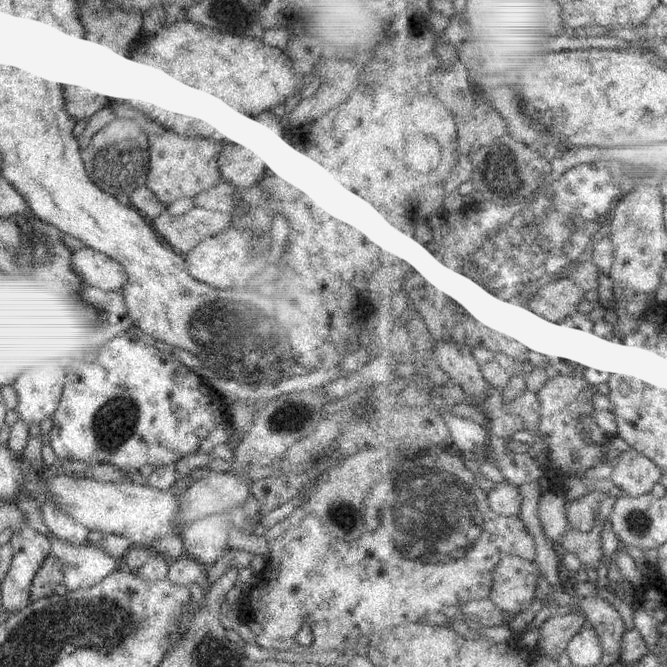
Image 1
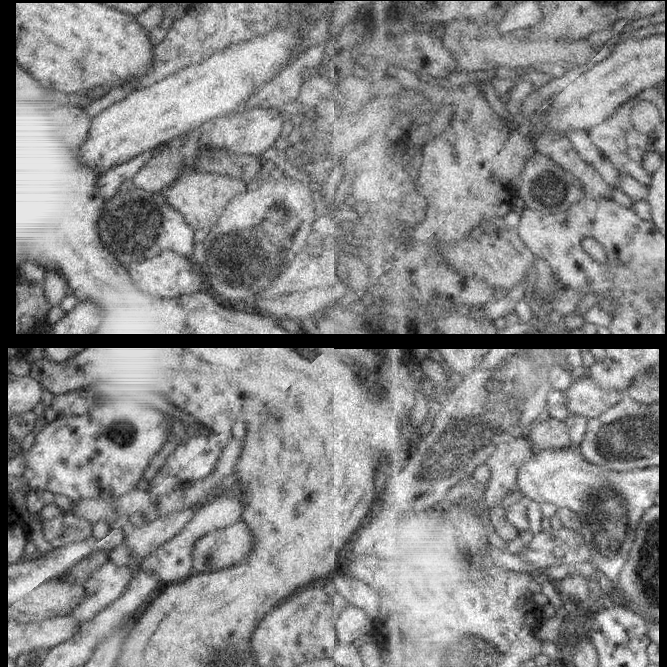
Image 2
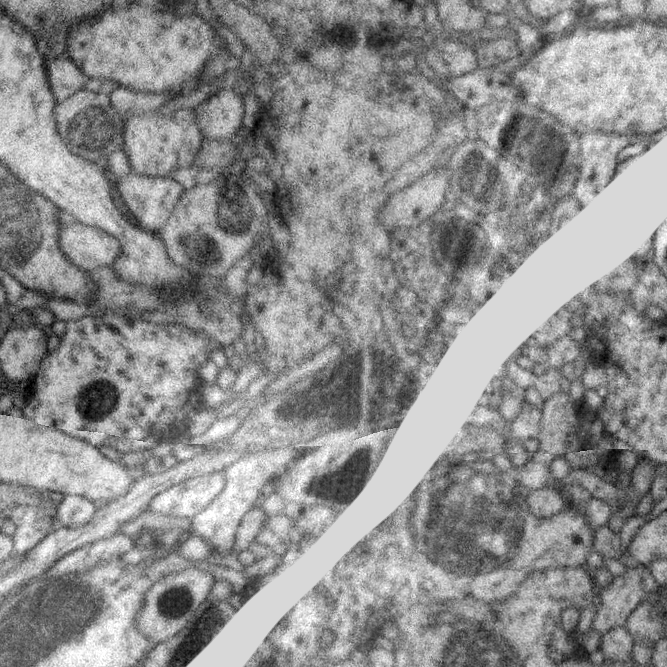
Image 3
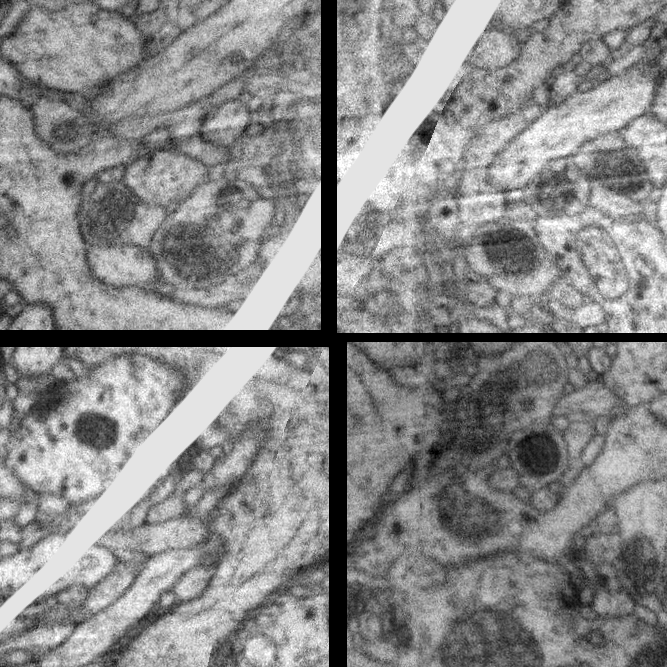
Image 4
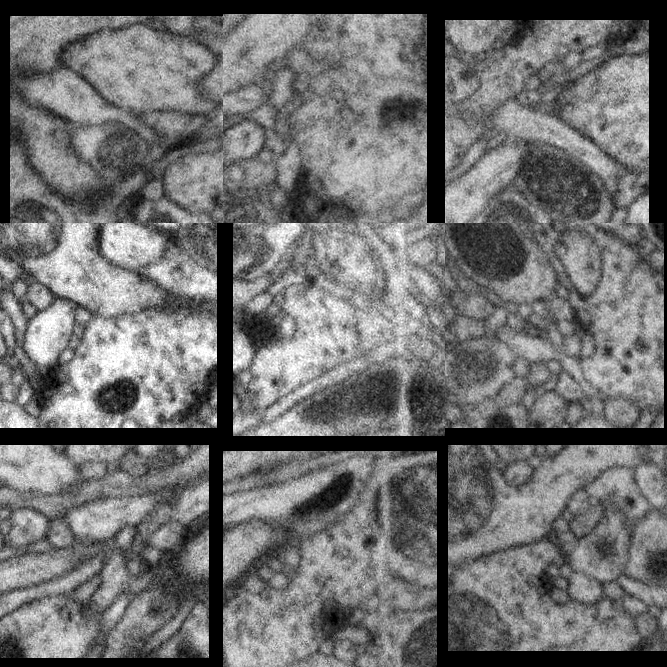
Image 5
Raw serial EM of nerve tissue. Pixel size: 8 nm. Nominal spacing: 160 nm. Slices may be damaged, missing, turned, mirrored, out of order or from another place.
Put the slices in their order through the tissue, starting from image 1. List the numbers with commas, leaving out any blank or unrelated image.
1, 3, 5, 4, 2

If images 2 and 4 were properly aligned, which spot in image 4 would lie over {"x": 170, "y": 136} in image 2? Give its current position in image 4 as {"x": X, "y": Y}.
{"x": 134, "y": 126}

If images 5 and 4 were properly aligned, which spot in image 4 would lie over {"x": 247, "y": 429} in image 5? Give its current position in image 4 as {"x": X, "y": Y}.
{"x": 238, "y": 478}

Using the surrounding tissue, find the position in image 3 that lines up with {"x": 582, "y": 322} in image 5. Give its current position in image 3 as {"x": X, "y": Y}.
{"x": 589, "y": 359}

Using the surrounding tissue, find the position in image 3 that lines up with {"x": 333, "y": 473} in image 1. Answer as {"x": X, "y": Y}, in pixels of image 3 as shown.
{"x": 342, "y": 450}

